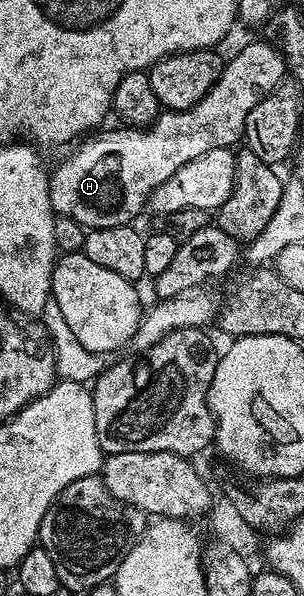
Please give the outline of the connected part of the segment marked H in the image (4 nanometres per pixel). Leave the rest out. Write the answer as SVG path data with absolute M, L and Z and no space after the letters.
M274 42L245 44L232 59L228 58L224 62L221 77L213 85L213 89L209 89L209 93L205 93L205 97L197 101L197 105L184 111L164 110L149 129L119 125L116 131L107 131L104 135L95 133L84 138L78 144L80 147L55 172L50 172L51 208L55 210L56 216L73 217L73 221L77 221L85 229L128 226L135 221L131 219L145 211L153 189L169 181L169 177L173 177L173 173L177 173L181 165L193 161L193 157L201 157L201 153L209 153L209 149L234 148L235 142L243 139L245 121L253 110L253 105L272 94L282 84L279 82L283 75L285 79L287 74L287 62Z

